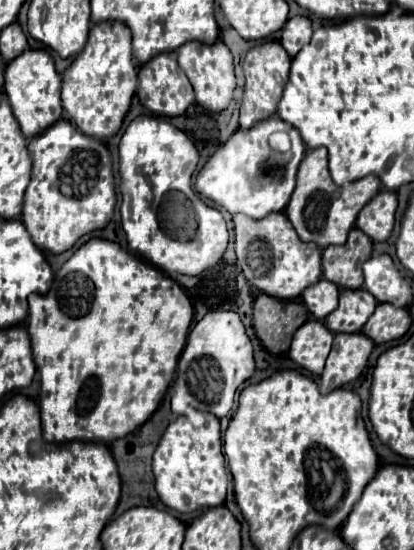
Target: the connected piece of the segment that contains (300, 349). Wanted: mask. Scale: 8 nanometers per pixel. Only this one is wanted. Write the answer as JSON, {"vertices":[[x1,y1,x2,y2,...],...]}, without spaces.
{"vertices":[[311,319,299,327,293,335,293,343,289,349,289,357,303,369,311,371,315,377,323,371,325,359,331,351,335,333,327,329,327,325,319,319]]}

